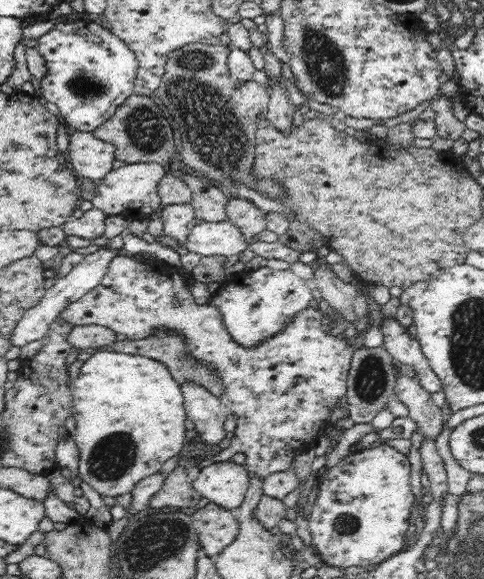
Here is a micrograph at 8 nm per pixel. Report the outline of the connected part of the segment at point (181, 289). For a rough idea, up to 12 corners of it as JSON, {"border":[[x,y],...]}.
{"border":[[111,259],[68,305],[128,342],[168,329],[225,382],[231,444],[262,480],[328,432],[353,348],[310,306],[256,348],[191,277]]}

